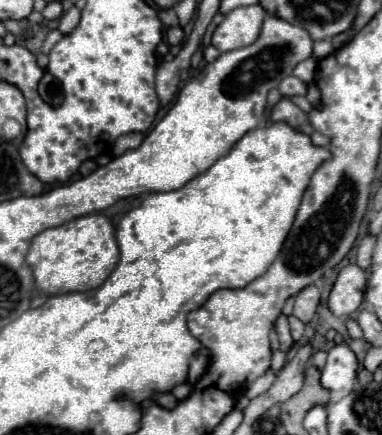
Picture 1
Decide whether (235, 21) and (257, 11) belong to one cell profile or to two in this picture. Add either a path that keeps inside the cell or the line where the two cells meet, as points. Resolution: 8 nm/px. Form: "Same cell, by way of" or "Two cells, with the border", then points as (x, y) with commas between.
Same cell, by way of (251, 25)

